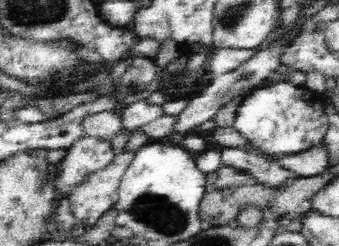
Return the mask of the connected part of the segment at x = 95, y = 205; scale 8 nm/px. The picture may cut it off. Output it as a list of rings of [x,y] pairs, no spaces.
[[[136,151],[117,155],[105,170],[89,175],[87,181],[75,185],[65,197],[77,222],[83,224],[86,230],[92,228],[101,215],[115,205],[122,175],[135,155]]]

